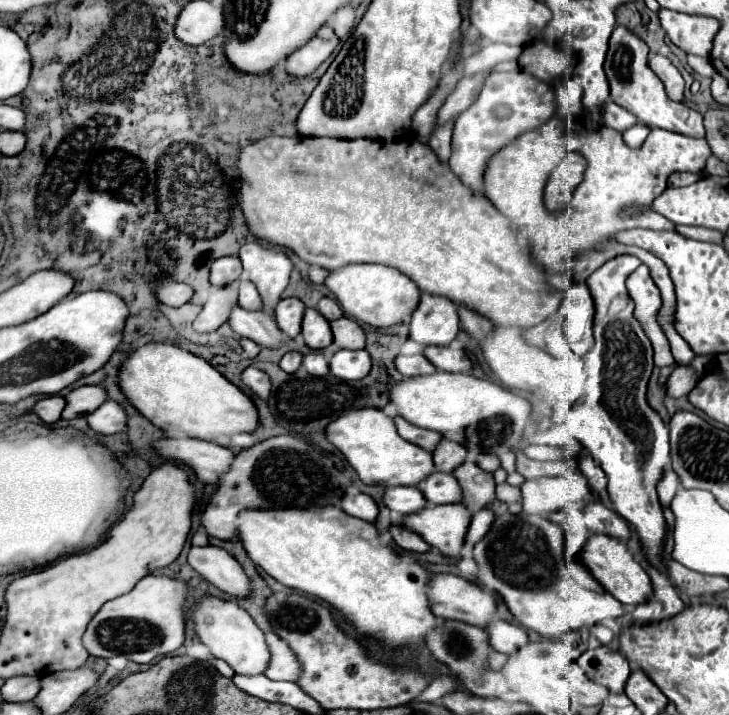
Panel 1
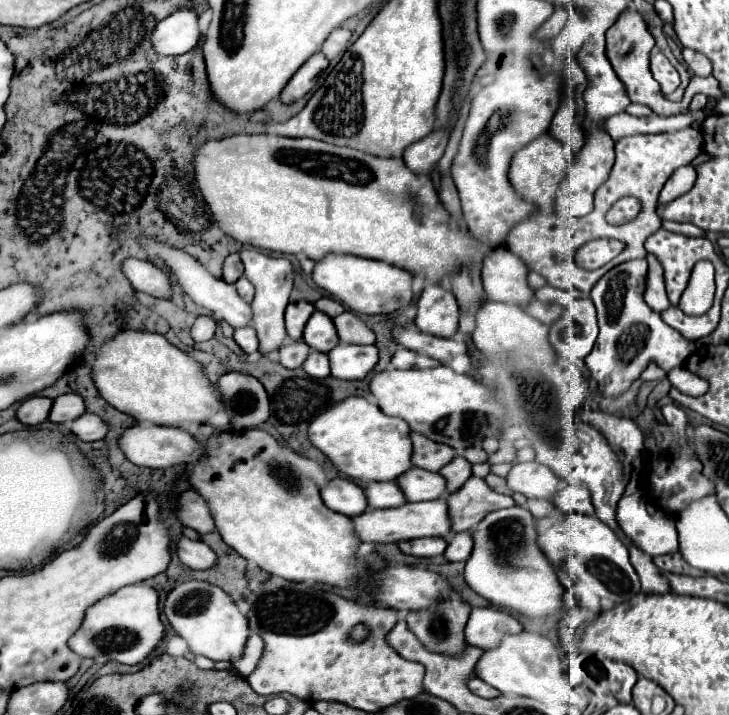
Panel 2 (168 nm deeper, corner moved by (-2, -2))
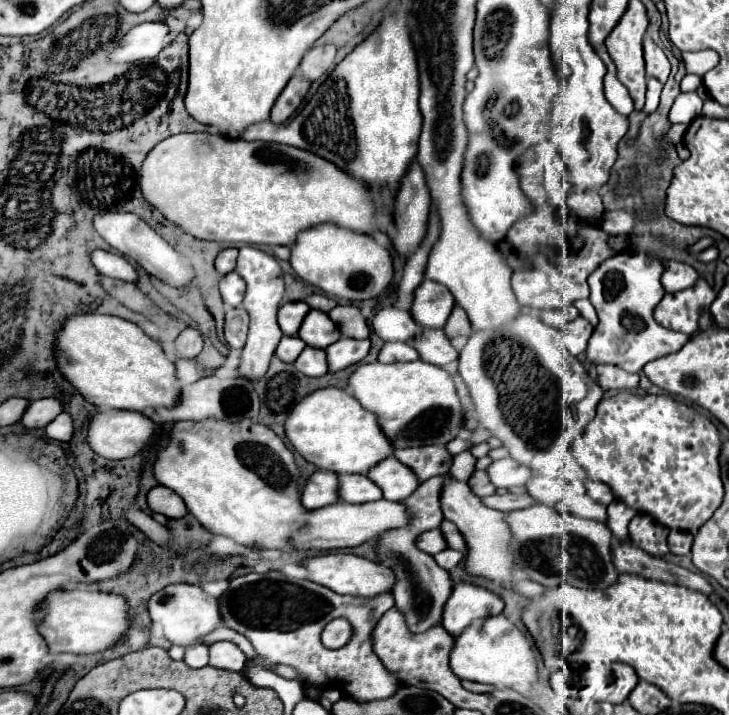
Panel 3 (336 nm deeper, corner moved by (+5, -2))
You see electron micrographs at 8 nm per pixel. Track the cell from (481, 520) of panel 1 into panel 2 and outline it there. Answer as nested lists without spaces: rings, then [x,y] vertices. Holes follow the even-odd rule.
[[[462,531],[450,539],[444,557],[448,561],[466,561],[470,553],[472,553],[472,531]]]

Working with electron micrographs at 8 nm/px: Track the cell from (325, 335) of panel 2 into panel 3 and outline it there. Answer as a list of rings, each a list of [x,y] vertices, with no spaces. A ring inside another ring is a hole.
[[[311,309],[309,315],[305,317],[305,323],[301,323],[301,331],[299,337],[317,349],[325,349],[331,343],[335,343],[337,339],[341,339],[341,331],[339,327],[329,319],[327,313]]]

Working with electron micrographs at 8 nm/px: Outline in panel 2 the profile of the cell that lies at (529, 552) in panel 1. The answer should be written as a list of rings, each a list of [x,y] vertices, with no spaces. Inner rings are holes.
[[[514,505],[508,509],[492,511],[472,531],[474,531],[474,551],[466,561],[464,579],[478,595],[488,599],[496,607],[502,607],[510,613],[520,613],[528,619],[552,619],[562,617],[566,613],[564,603],[566,589],[560,587],[560,579],[556,579],[556,573],[552,571],[548,557],[544,555],[544,551],[540,551],[536,543],[536,519],[528,509]]]

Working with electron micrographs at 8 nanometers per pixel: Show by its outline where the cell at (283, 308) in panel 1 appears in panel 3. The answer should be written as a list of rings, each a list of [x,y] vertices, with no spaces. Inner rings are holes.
[[[293,301],[285,303],[279,309],[279,327],[285,335],[295,335],[309,311],[309,305],[305,301]]]

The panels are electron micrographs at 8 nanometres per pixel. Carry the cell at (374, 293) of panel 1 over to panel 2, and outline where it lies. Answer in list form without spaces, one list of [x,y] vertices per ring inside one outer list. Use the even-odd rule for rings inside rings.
[[[326,255],[322,261],[316,263],[312,281],[328,291],[334,299],[344,303],[348,309],[360,315],[388,315],[402,307],[406,307],[414,293],[412,293],[412,275],[404,269],[392,267],[384,261],[360,259],[352,255]]]

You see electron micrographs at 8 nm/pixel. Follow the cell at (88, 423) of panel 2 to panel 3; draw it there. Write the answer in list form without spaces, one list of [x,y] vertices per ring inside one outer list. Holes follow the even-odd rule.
[[[61,413],[57,415],[47,427],[45,427],[45,435],[49,439],[55,441],[69,441],[73,435],[73,421],[69,417],[69,413]]]

